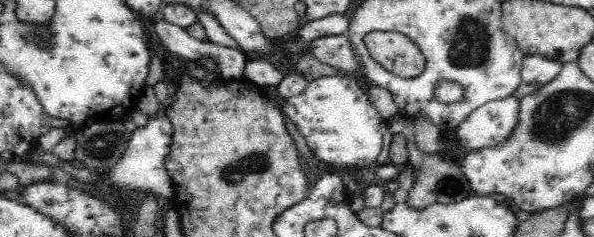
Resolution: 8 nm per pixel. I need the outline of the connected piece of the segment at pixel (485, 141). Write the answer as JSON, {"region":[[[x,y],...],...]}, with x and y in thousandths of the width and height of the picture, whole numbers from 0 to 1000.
{"region":[[[860,401],[796,464],[786,506],[764,544],[774,624],[806,633],[847,608],[874,515],[874,447],[874,414]]]}

